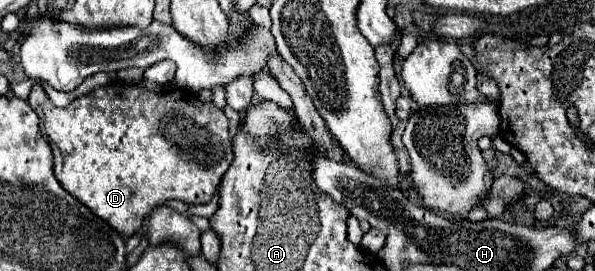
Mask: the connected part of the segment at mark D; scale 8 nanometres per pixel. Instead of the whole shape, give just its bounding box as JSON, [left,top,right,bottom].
[28,81,232,239]

